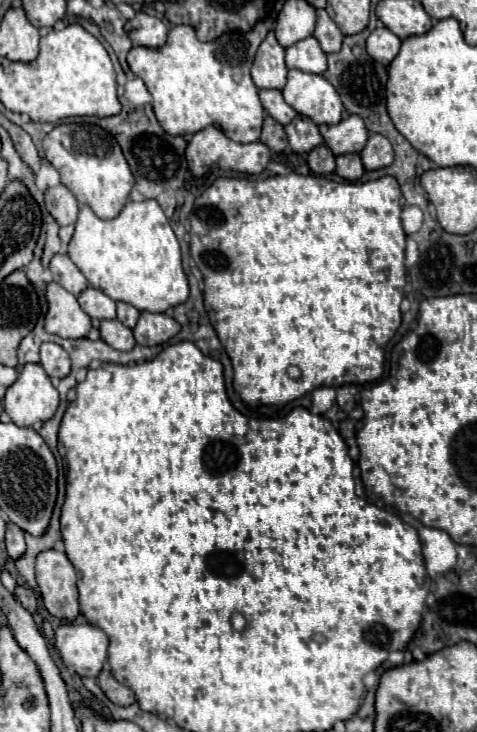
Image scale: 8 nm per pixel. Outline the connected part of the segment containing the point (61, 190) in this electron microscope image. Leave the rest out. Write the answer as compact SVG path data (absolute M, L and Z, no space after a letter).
M56 185L56 187L46 189L44 201L46 201L46 207L52 213L52 217L58 221L58 225L76 223L78 201L64 185Z

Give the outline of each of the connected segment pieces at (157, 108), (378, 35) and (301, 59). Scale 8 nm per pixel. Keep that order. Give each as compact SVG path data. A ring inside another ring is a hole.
M264 19L248 33L226 33L216 41L202 43L192 27L176 25L170 29L164 47L132 47L128 53L128 65L136 77L146 83L156 119L164 131L170 135L190 135L214 125L232 141L258 141L264 107L250 77L250 67L260 43L272 27L272 19Z
M386 27L372 31L372 35L366 41L366 51L372 59L380 61L384 67L388 67L392 63L392 59L396 57L396 53L400 51L402 41Z
M314 37L302 39L286 49L286 67L300 69L304 73L324 73L328 67L326 53Z

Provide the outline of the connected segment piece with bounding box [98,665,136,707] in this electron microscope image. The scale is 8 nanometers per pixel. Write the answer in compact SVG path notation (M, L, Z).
M106 665L106 667L102 669L102 673L98 675L98 685L102 687L104 695L106 695L112 703L116 703L116 705L128 707L128 705L132 705L132 703L136 701L132 689L128 689L126 685L118 683L118 681L112 677L112 673L110 673L110 665Z

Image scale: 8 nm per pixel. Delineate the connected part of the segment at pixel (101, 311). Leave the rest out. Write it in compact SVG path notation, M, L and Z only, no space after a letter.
M88 287L86 291L80 293L78 297L80 307L92 317L92 319L116 319L116 301L112 301L106 293L100 289Z

